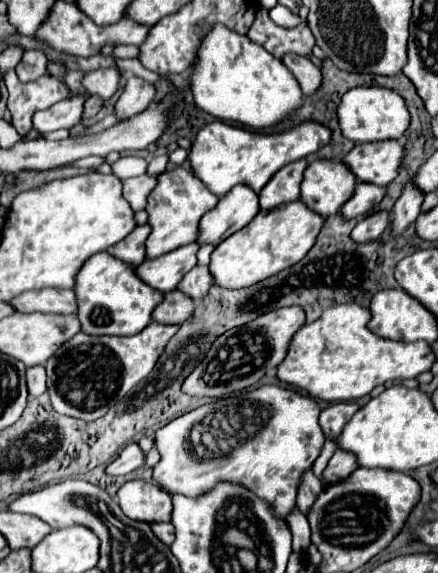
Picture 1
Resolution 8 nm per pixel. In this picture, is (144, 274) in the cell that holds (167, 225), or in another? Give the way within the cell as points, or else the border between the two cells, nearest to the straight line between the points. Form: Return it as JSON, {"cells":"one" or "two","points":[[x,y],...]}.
{"cells":"two","points":[[146,259],[158,258],[164,256],[165,254],[172,253],[173,250],[181,249],[181,246],[192,245],[192,243],[198,242]]}

